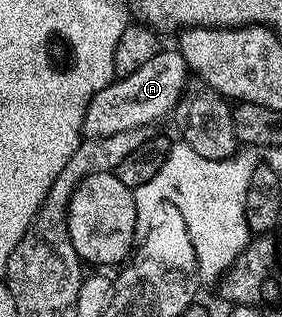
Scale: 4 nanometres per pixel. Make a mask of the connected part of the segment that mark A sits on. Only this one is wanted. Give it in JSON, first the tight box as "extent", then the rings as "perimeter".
{"extent":[81,49,190,139],"perimeter":[[[162,49],[155,57],[151,57],[151,61],[147,61],[147,65],[135,69],[135,73],[114,78],[113,82],[99,89],[99,93],[95,93],[87,105],[81,130],[88,138],[102,139],[127,129],[149,127],[156,119],[164,115],[166,118],[172,112],[190,78],[189,66],[180,50]]]}

